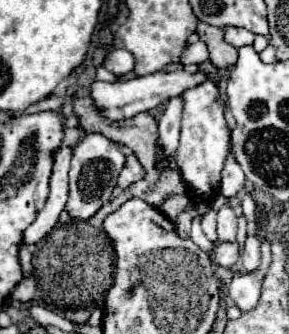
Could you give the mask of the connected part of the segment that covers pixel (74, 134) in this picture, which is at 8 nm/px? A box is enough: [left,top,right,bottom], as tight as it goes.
[61,128,85,146]

